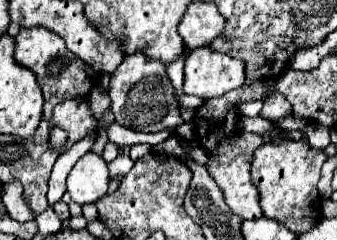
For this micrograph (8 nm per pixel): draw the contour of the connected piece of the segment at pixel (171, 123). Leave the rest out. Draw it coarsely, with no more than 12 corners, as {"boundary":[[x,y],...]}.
{"boundary":[[127,55],[111,75],[115,121],[135,131],[183,123],[165,65]]}

